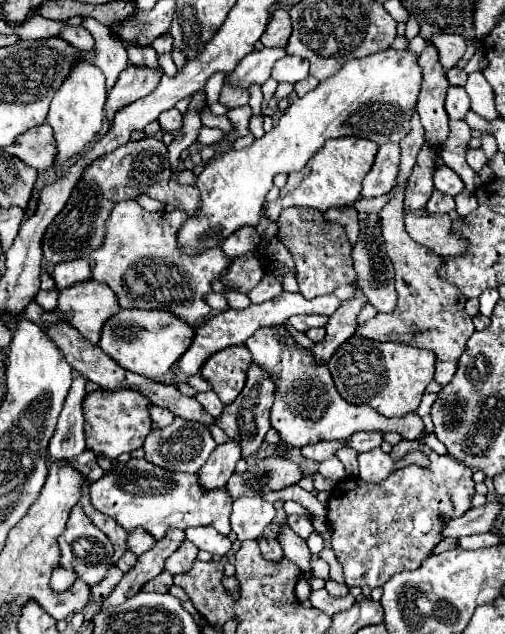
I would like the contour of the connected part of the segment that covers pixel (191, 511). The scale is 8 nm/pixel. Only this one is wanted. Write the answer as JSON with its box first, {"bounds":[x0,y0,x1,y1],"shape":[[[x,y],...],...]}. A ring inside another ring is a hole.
{"bounds":[89,459,233,539],"shape":[[[129,459],[127,463],[115,461],[111,471],[107,471],[99,481],[89,483],[89,497],[91,497],[91,505],[97,511],[115,519],[117,525],[121,525],[127,533],[131,533],[135,529],[147,529],[155,539],[161,539],[165,535],[165,531],[169,531],[169,529],[187,529],[191,525],[215,527],[221,535],[231,533],[229,513],[231,513],[233,497],[227,493],[225,487],[207,491],[199,485],[197,473],[173,473],[173,471],[161,469],[157,465],[151,465],[145,459]]]}

